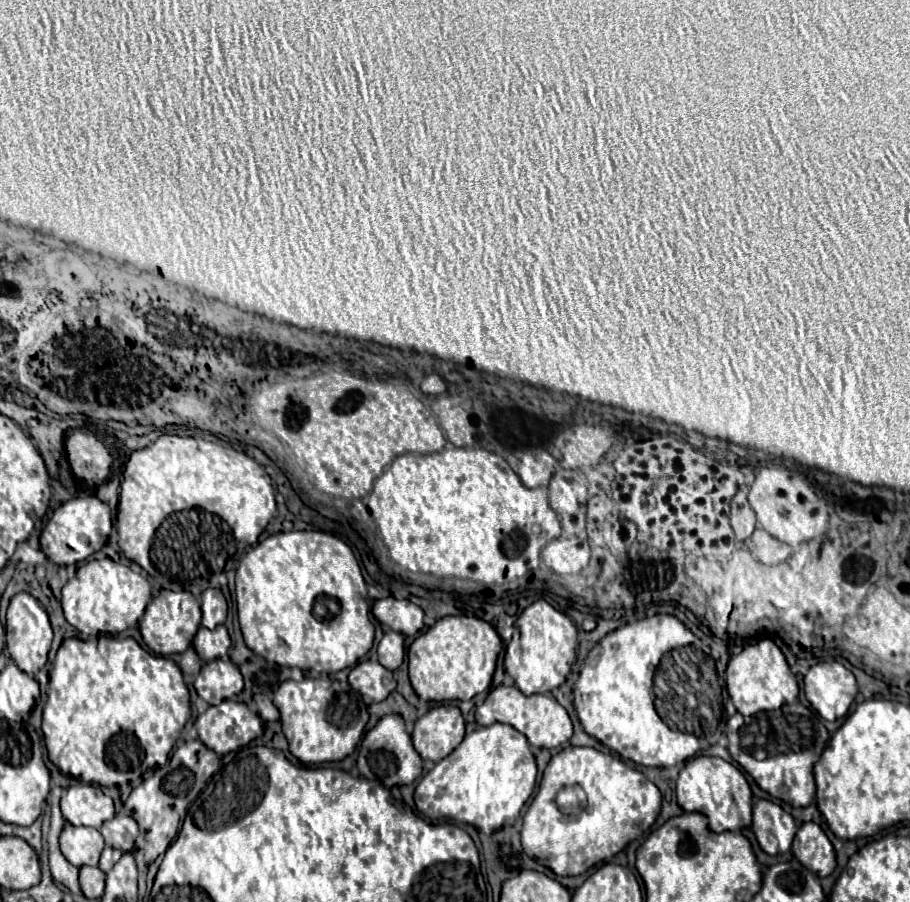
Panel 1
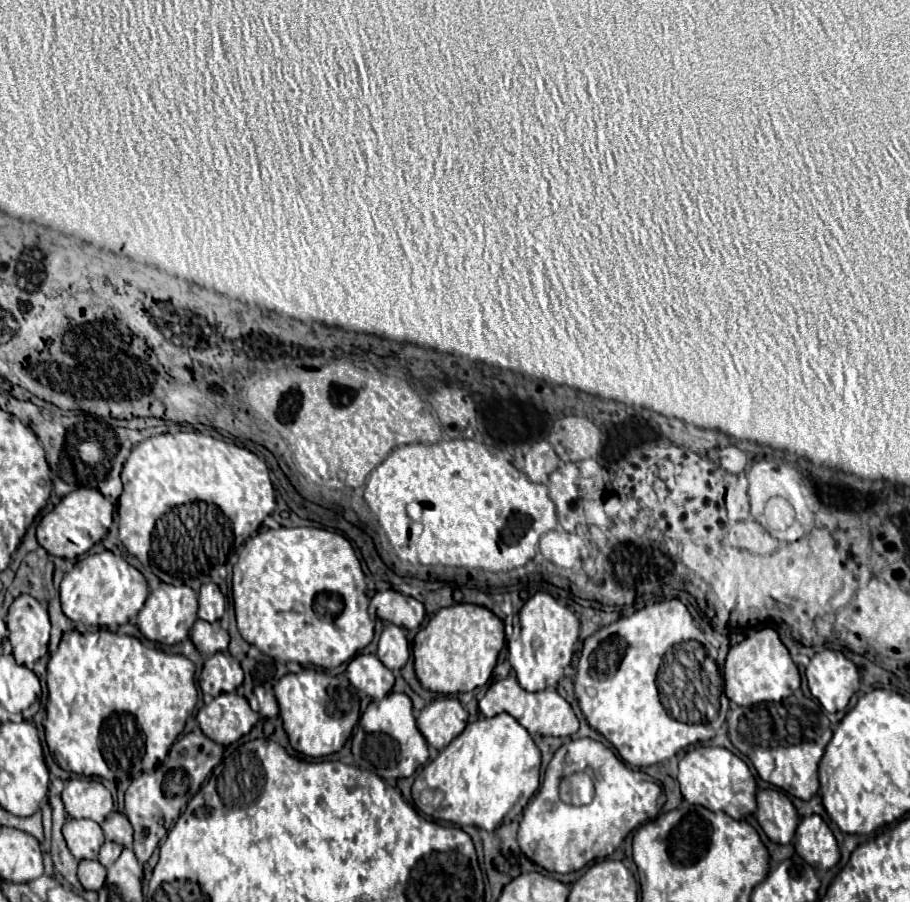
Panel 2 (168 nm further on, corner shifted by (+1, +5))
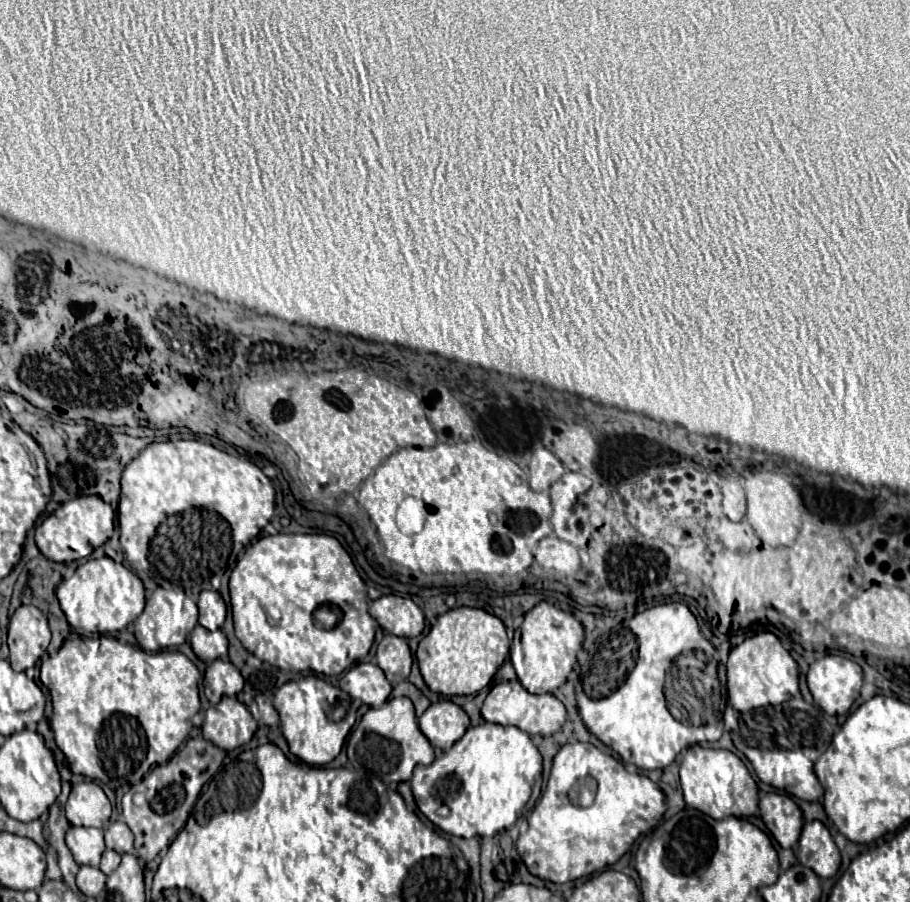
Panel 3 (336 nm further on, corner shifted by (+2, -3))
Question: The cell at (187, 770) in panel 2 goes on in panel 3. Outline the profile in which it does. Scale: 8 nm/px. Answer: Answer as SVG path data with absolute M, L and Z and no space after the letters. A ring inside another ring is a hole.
M196 737L186 741L170 761L164 765L158 765L154 771L150 771L142 783L134 789L130 789L122 799L122 815L130 831L134 833L134 849L136 857L144 863L152 861L162 849L166 849L178 831L184 827L200 791L202 785L208 783L214 773L220 769L222 759L226 757L226 751L216 747L214 743ZM140 795L140 801L136 799Z

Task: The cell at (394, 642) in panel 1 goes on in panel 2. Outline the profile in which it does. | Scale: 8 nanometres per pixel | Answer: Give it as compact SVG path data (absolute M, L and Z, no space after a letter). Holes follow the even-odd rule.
M387 625L379 639L377 657L387 669L401 669L409 659L409 641L401 627Z

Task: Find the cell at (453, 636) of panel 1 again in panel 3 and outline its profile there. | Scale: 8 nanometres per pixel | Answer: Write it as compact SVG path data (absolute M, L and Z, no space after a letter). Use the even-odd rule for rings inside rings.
M456 607L438 617L430 633L420 641L416 659L424 683L440 695L474 695L484 689L510 649L504 623L484 609Z

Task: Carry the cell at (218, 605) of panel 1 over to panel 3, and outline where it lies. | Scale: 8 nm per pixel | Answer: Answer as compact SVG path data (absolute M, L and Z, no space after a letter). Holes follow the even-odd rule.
M202 591L198 597L198 611L200 619L198 623L210 631L220 629L226 619L226 603L216 591Z

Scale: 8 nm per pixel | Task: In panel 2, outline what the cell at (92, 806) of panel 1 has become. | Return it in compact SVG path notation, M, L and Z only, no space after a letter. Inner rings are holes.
M69 779L63 789L63 803L65 803L65 809L71 817L93 819L97 823L101 823L107 817L107 813L113 810L112 794L97 779L85 779L85 781L83 779Z

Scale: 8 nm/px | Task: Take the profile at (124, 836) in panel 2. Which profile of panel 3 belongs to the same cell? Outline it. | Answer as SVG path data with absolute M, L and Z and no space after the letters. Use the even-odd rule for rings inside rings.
M114 821L110 827L104 831L106 837L106 847L114 849L116 853L134 853L134 835L126 827L124 821Z

